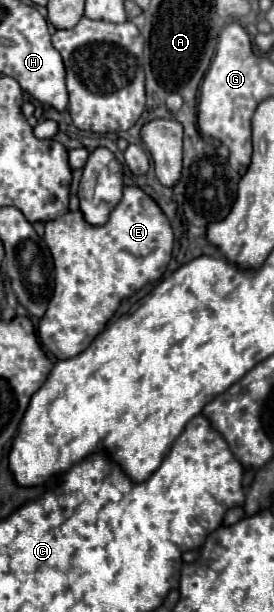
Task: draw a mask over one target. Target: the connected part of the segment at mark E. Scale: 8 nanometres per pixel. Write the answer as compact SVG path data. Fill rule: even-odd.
M126 187L118 209L114 209L106 225L86 225L78 211L68 211L62 219L46 223L44 241L54 259L56 285L54 297L38 323L38 335L56 359L70 359L104 331L122 299L164 275L174 235L162 209L142 189Z

